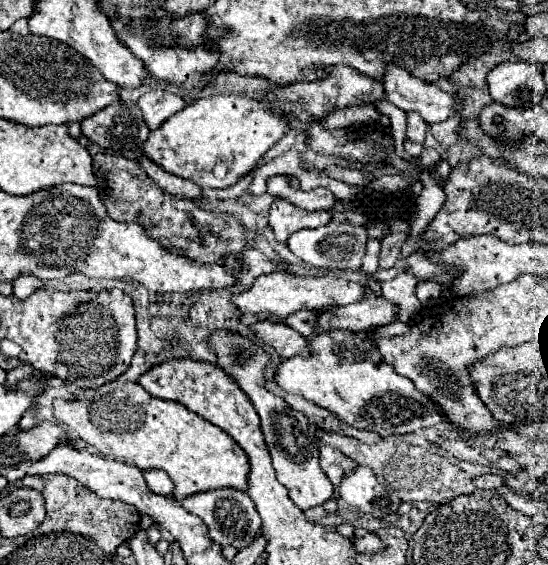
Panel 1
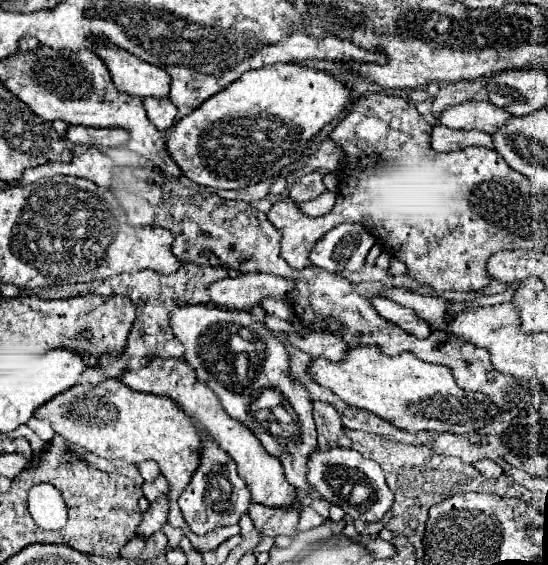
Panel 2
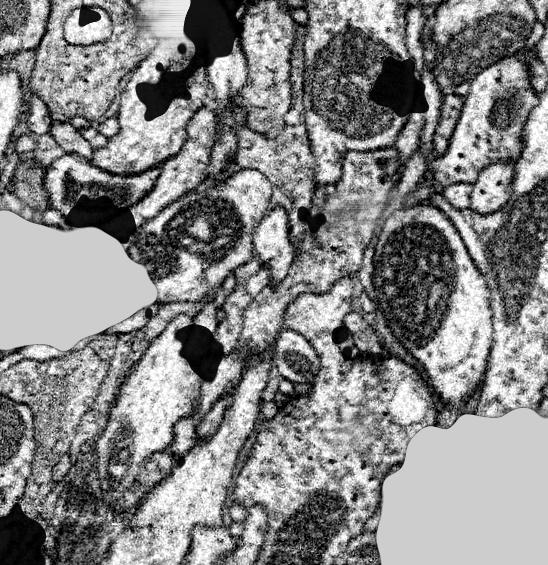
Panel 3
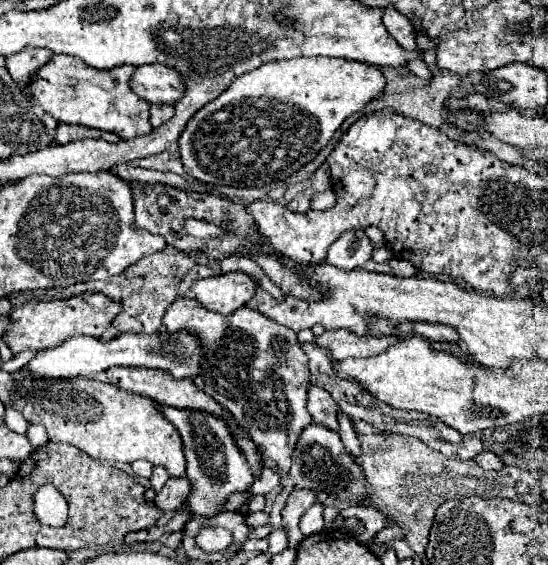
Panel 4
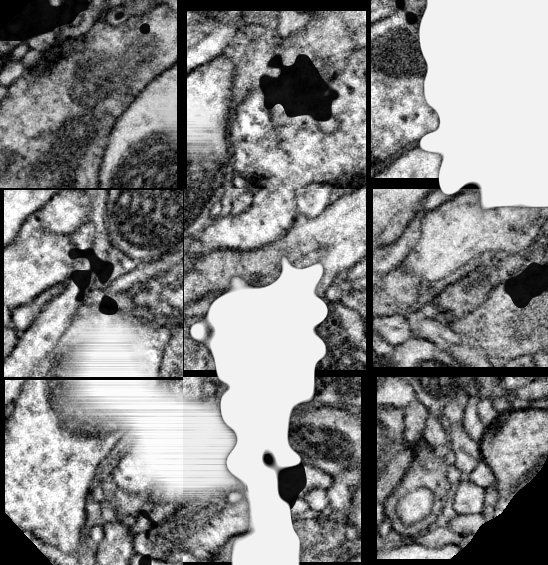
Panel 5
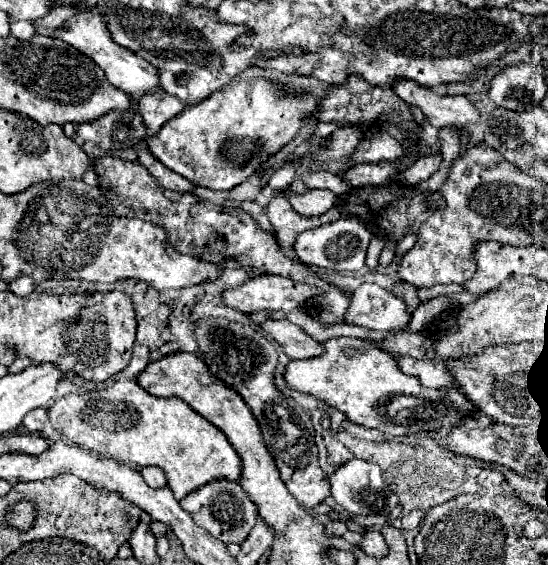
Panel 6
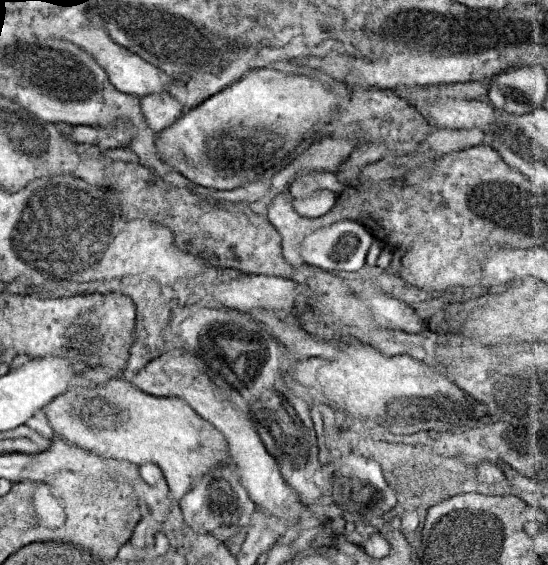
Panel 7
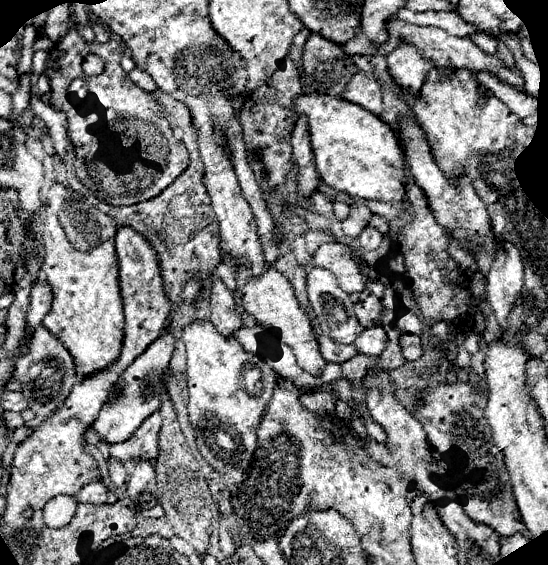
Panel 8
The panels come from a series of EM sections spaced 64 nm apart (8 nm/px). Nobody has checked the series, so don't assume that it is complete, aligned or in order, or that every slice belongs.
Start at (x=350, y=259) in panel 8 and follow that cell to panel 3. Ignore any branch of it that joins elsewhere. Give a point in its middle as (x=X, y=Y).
(x=318, y=467)

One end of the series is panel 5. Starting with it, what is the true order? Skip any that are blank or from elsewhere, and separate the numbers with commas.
5, 4, 3, 2, 7, 6, 1, 8

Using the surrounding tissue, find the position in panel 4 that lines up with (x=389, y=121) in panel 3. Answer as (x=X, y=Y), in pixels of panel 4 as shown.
(x=97, y=193)

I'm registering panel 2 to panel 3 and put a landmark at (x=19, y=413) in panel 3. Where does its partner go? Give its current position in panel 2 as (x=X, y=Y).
(x=441, y=515)

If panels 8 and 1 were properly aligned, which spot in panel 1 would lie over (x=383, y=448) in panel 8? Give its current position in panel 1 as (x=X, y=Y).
(x=472, y=277)

